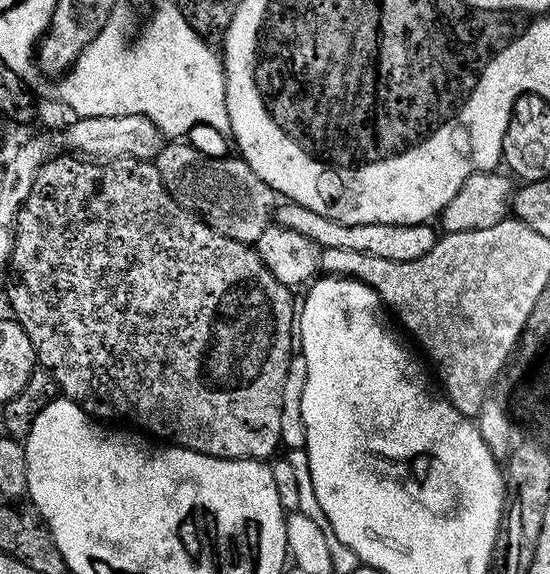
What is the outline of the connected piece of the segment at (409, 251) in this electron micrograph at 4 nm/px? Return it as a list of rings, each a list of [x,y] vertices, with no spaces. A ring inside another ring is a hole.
[[[291,202],[281,203],[277,207],[274,220],[286,230],[298,230],[298,234],[306,234],[306,238],[310,238],[321,250],[358,250],[362,254],[374,254],[374,258],[390,258],[390,262],[410,262],[414,258],[422,258],[438,239],[437,229],[428,228],[432,226],[389,226],[378,222],[343,224],[334,218],[326,218],[326,214],[318,214],[306,206]]]

